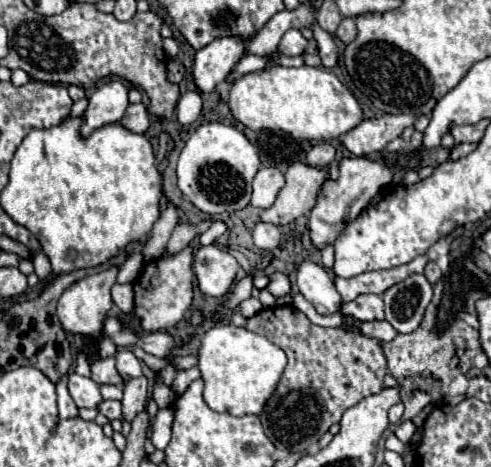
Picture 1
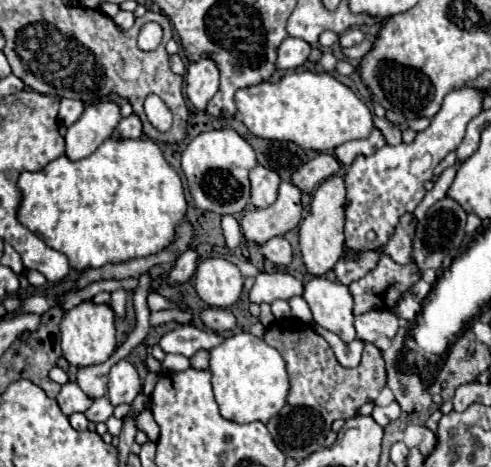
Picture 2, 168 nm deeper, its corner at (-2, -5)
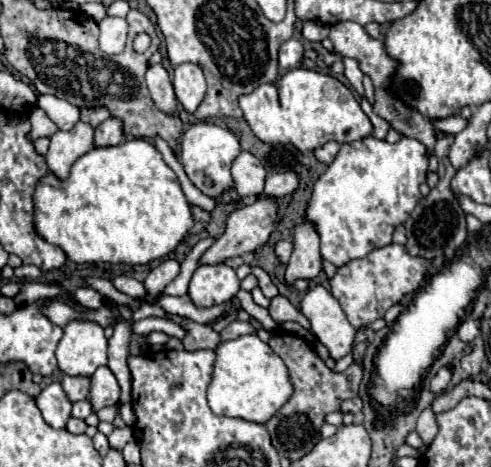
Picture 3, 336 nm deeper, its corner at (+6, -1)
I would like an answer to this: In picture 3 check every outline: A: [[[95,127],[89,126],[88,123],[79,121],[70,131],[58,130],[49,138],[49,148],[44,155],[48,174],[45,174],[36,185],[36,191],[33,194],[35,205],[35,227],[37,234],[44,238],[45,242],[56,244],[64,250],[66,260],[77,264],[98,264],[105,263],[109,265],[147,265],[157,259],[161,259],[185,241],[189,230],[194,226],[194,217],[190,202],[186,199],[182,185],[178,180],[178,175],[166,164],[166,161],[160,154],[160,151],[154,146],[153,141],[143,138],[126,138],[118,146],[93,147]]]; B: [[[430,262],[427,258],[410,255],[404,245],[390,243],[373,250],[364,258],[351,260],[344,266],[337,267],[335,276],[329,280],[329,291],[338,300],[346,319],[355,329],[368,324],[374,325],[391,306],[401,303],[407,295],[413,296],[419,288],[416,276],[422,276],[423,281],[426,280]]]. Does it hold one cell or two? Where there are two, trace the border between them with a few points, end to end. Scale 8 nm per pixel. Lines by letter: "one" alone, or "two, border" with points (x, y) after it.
A: two, border (92, 146), (71, 165), (66, 178), (59, 178), (53, 173), (49, 173)
B: one

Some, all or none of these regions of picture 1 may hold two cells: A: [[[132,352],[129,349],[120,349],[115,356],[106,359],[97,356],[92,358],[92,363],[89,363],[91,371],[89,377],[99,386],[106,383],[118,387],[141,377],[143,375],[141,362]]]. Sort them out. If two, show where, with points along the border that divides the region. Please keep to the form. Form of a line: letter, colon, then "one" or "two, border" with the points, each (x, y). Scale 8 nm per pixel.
A: two, border (115, 356), (114, 366), (123, 383)

